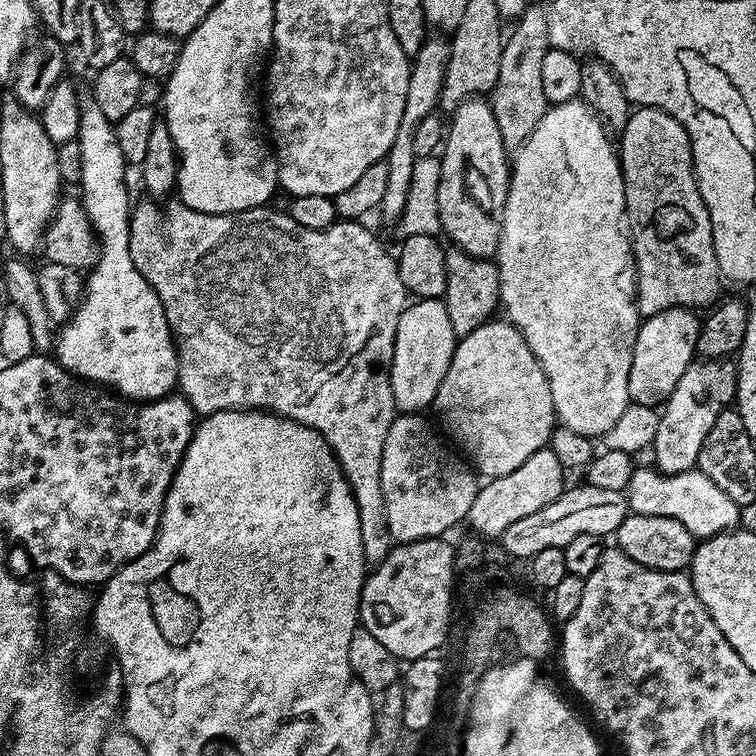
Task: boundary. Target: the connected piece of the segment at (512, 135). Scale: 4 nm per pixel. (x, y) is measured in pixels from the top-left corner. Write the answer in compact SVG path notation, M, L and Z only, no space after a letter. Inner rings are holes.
M525 8L519 17L520 25L513 30L512 37L505 39L498 62L498 82L490 93L494 122L498 122L502 142L509 150L520 148L530 138L534 126L542 122L542 114L550 107L546 94L542 94L542 58L550 47L550 33L545 9L540 8Z

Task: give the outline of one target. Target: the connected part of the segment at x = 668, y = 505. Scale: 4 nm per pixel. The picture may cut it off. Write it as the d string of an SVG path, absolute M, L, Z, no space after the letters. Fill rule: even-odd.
M633 467L632 477L628 480L626 489L629 513L638 516L665 516L674 518L674 522L682 522L686 530L694 538L707 538L717 536L720 532L731 532L737 527L740 520L741 505L736 504L726 490L718 490L706 474L699 470L679 472L667 476L665 472L655 467Z

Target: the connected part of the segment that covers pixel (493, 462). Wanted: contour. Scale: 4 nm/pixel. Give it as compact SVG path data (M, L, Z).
M493 318L487 324L478 326L478 330L470 330L470 334L457 339L450 370L446 370L442 386L438 386L434 412L440 415L444 423L443 431L448 431L460 443L459 451L484 478L518 470L530 454L549 443L552 431L558 424L548 379L538 358L530 350L526 338L522 338L520 331L504 318Z

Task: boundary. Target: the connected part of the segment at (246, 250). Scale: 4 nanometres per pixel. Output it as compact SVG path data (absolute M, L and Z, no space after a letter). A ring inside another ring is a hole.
M144 198L140 205L131 209L128 217L128 225L130 226L130 258L134 258L134 266L138 266L138 270L142 274L142 278L146 278L146 282L150 282L150 286L154 290L154 294L158 294L158 302L162 302L162 310L166 314L166 322L170 326L170 330L178 339L176 345L176 361L178 362L178 381L179 395L187 400L193 412L197 414L207 414L209 412L221 412L222 410L230 410L231 408L242 408L245 410L263 410L271 412L277 416L284 416L287 420L298 422L307 428L313 428L318 434L322 434L322 438L332 448L332 453L336 456L336 461L340 464L340 469L344 471L344 476L348 480L349 487L352 488L353 502L357 506L357 520L360 523L362 536L362 550L364 551L364 559L368 562L379 562L383 560L384 555L389 549L394 546L392 536L388 533L386 526L386 514L382 506L382 482L380 481L380 467L382 466L382 446L386 442L386 434L390 430L394 413L397 411L396 404L392 401L392 391L390 390L390 382L388 381L388 367L392 364L392 355L394 354L394 338L398 328L398 318L404 313L404 309L410 300L410 293L402 286L402 278L398 274L398 266L396 265L393 253L387 252L380 245L380 240L368 228L363 228L363 223L353 222L351 219L344 218L339 222L330 225L322 230L306 230L302 226L298 226L294 222L294 218L290 218L287 211L280 210L275 212L272 206L262 208L251 208L245 212L227 212L226 214L206 214L205 212L196 212L193 208L188 208L182 203L173 202L165 208L159 208L157 201L152 198Z

